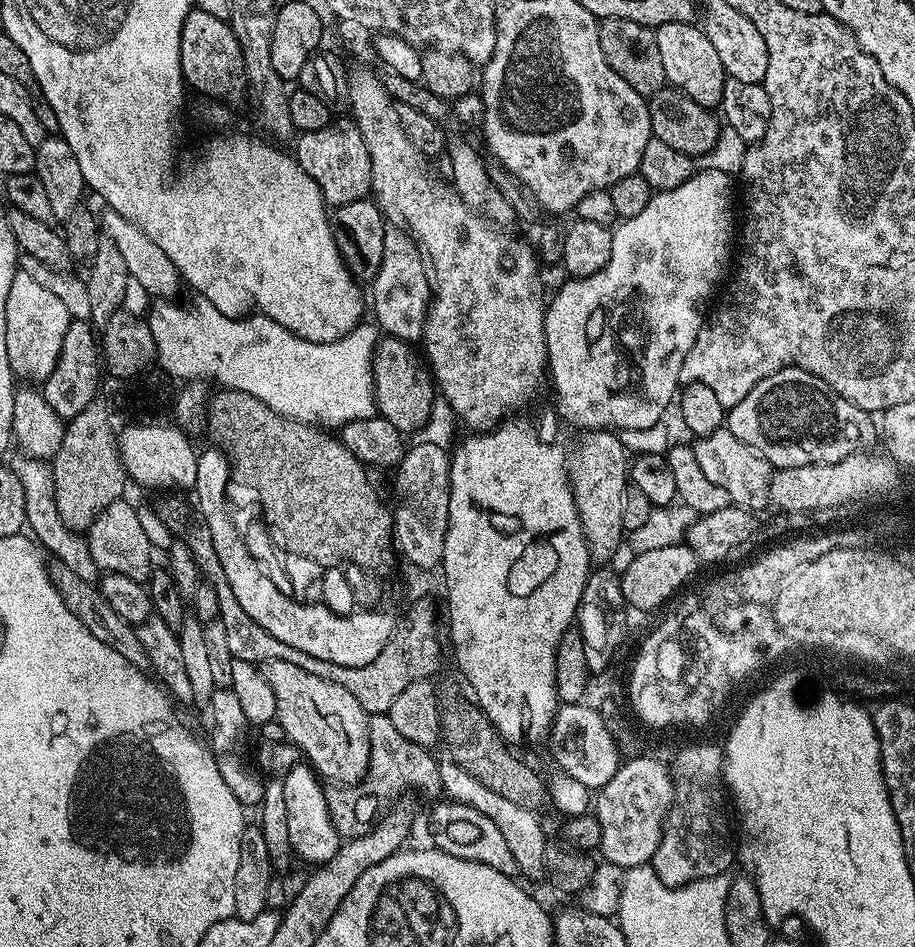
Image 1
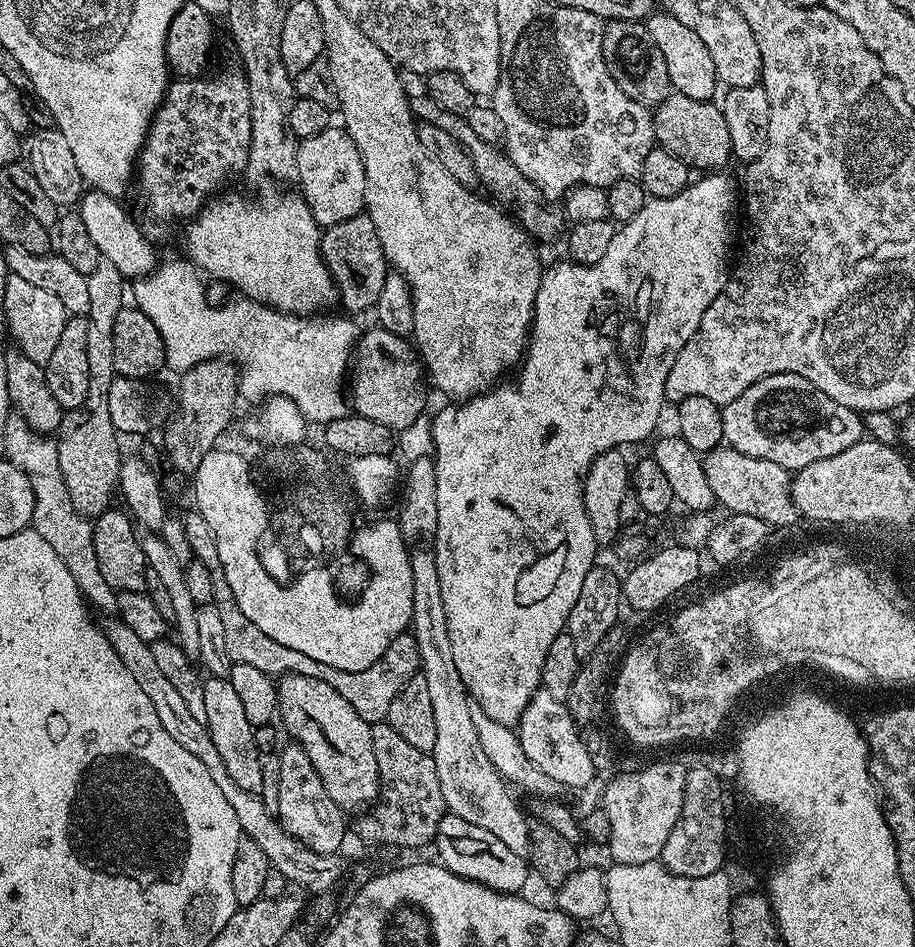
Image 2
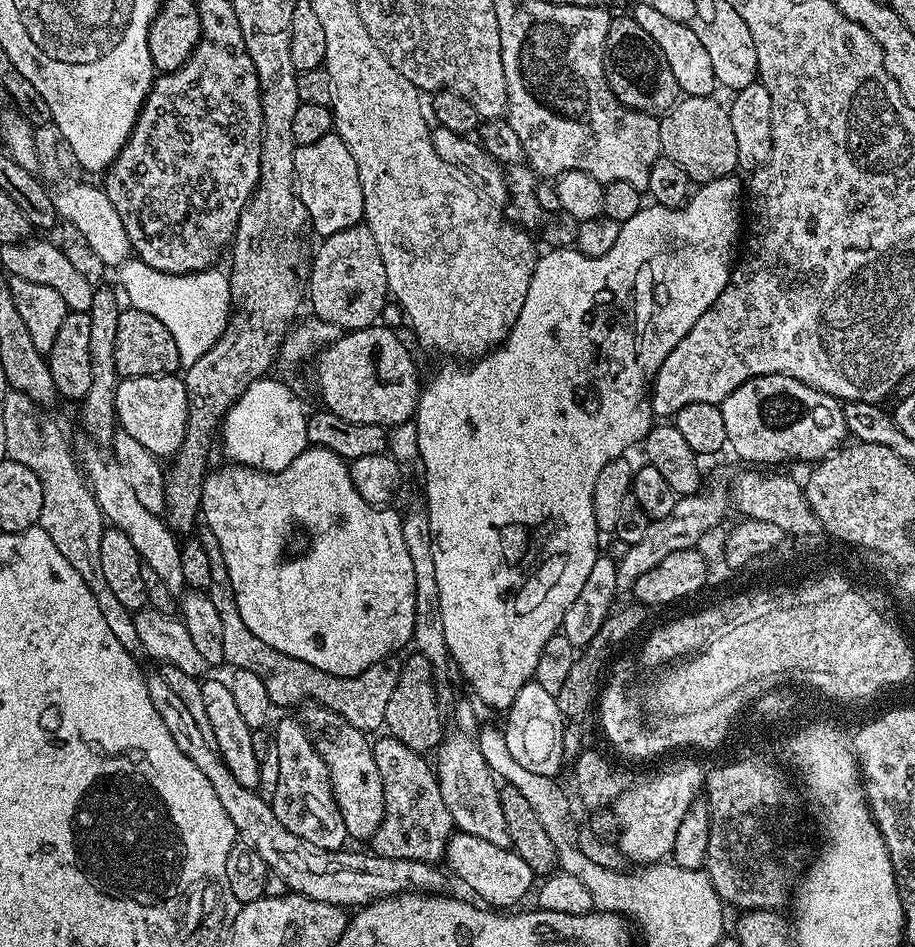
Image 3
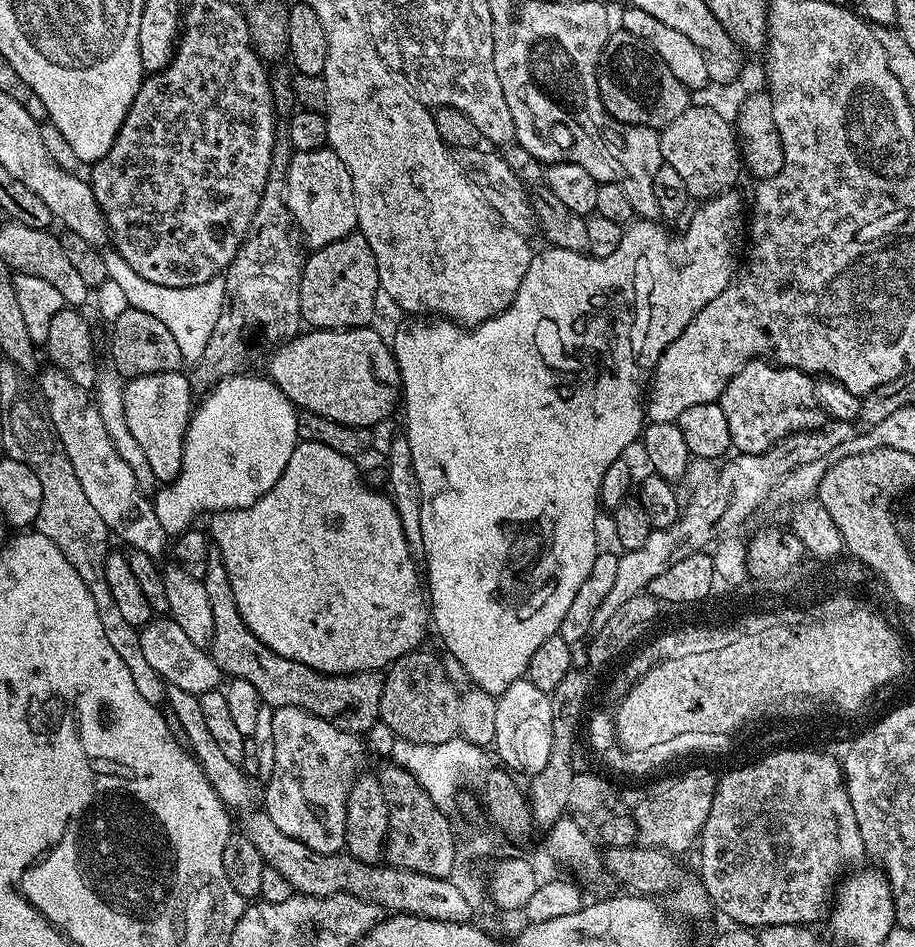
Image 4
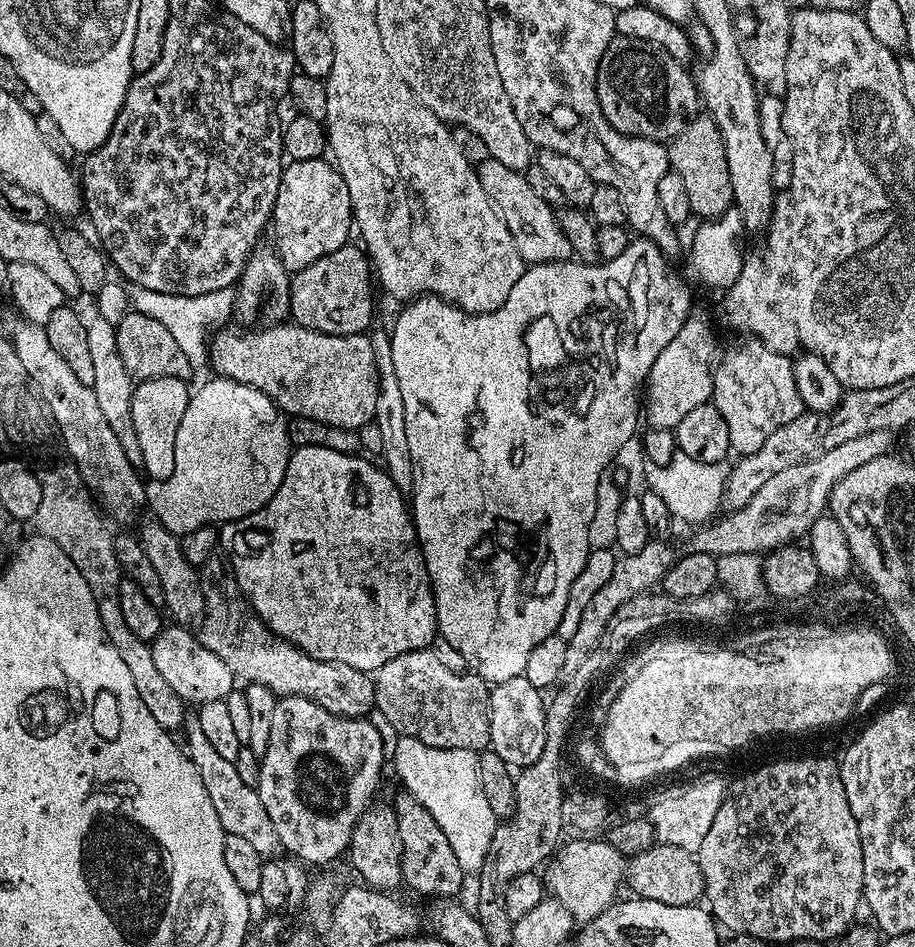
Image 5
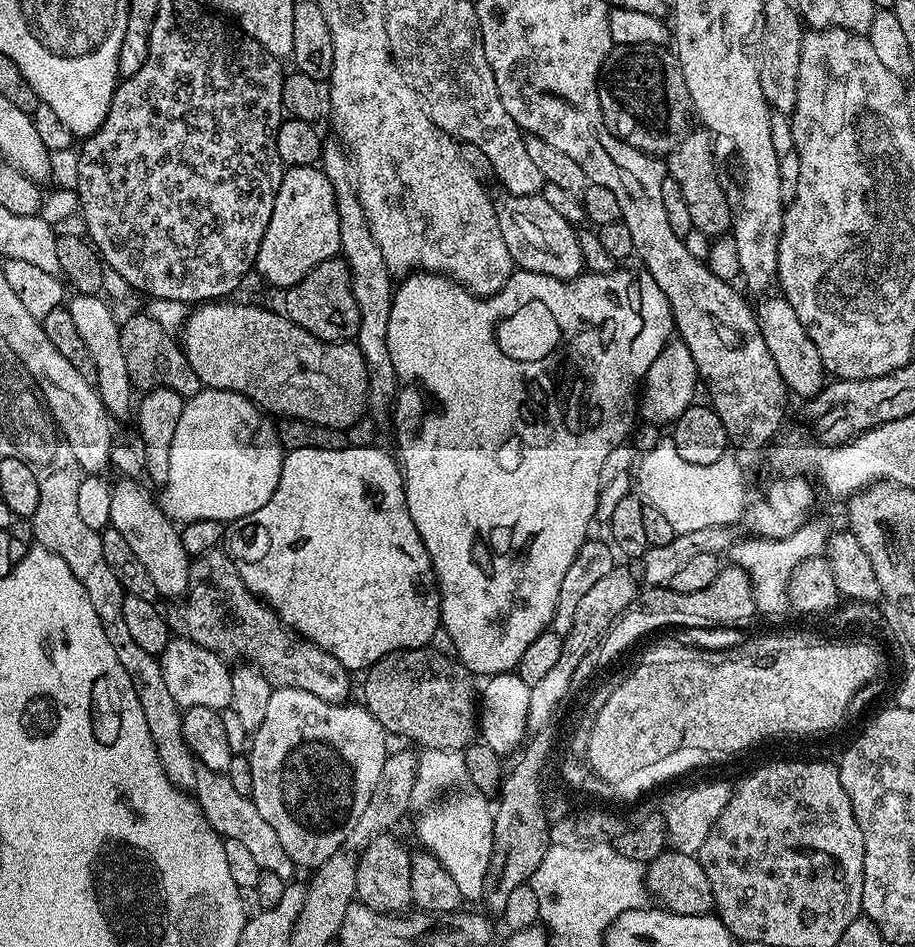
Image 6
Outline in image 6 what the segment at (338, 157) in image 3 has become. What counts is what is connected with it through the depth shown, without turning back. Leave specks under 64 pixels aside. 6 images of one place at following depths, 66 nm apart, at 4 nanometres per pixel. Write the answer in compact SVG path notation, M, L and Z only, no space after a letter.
M298 166L285 171L282 182L278 186L278 194L274 198L274 214L270 214L270 226L266 226L266 234L262 238L262 246L256 255L255 275L260 275L268 284L279 290L293 288L318 262L333 259L340 252L340 219L336 209L336 188L331 178L320 166Z

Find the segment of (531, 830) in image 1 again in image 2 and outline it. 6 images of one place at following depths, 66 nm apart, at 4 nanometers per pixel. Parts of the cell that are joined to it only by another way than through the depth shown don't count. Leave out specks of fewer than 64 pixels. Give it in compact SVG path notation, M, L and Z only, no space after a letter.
M428 546L413 547L410 552L410 570L414 574L414 610L410 630L416 638L420 672L426 678L430 703L434 706L434 727L438 730L438 738L434 738L434 750L430 755L438 770L444 806L451 815L466 818L466 822L474 822L474 826L482 826L490 830L490 834L498 834L498 838L502 838L502 843L514 850L514 854L527 857L531 850L530 820L516 805L513 789L497 772L490 758L486 758L478 742L478 730L474 726L474 718L470 718L468 688L462 682L462 674L458 674L454 646L450 646L450 626L446 622L446 606L442 606L436 553L431 547L424 547Z

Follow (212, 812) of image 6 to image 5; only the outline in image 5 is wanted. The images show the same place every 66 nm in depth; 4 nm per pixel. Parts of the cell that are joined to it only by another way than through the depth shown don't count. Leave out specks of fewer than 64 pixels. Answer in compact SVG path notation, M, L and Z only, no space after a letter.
M185 715L182 732L183 735L188 735L188 744L186 743L188 757L194 762L202 778L202 786L206 786L206 794L210 794L210 802L214 802L214 810L218 813L218 820L222 822L225 833L250 842L262 857L275 857L275 852L281 851L278 830L274 830L274 822L270 822L270 814L266 814L266 806L262 806L260 793L255 787L242 782L233 761L222 758L222 754L218 754L218 750L210 746L206 734L202 734L199 715Z

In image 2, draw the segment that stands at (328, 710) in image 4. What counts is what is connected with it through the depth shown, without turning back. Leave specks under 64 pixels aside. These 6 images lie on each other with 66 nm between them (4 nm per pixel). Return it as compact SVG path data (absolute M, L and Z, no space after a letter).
M189 510L188 513L183 513L182 519L186 526L186 542L190 542L193 557L206 562L214 581L212 603L215 604L218 614L222 614L226 651L230 653L233 664L246 663L254 666L255 669L262 670L263 674L271 678L290 674L302 674L306 678L316 678L334 686L334 690L338 690L338 694L342 694L342 698L346 698L354 706L354 710L362 714L367 724L375 726L387 717L390 702L394 702L394 698L398 698L406 682L413 680L420 672L420 654L414 635L405 634L394 638L386 654L382 654L382 658L378 658L374 666L357 672L334 670L334 666L326 666L326 662L317 662L316 659L309 658L298 650L290 650L290 646L282 646L282 642L274 642L274 638L262 634L262 630L258 630L258 626L254 626L254 622L250 622L250 618L246 618L242 610L238 610L238 602L234 602L234 593L230 591L230 586L226 582L226 574L222 571L222 562L218 559L218 542L214 542L214 530L210 530L206 518L202 518L200 512Z

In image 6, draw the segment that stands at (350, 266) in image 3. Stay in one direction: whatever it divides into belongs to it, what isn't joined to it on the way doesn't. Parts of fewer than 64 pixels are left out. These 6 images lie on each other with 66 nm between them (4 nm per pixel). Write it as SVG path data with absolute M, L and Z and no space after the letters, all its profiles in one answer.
M342 258L318 262L293 288L283 293L283 315L294 321L299 328L312 336L329 342L348 342L358 334L358 302L354 300L352 275L348 263Z

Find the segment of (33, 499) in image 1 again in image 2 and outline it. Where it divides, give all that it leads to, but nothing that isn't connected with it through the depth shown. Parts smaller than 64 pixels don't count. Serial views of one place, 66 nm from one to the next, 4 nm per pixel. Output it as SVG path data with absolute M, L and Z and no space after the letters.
M9 411L6 426L2 430L4 436L3 459L9 460L26 478L30 478L30 486L34 486L34 514L30 527L54 549L54 554L66 562L66 570L74 574L74 582L94 608L101 608L104 614L116 612L117 593L102 578L102 570L98 567L98 553L94 551L93 521L87 516L78 514L74 502L70 502L70 490L66 488L66 478L62 476L62 466L58 464L58 446L51 435L35 432L22 419L20 413Z

